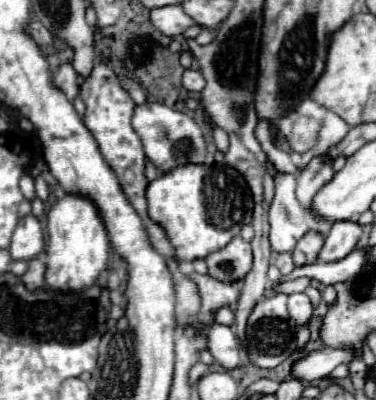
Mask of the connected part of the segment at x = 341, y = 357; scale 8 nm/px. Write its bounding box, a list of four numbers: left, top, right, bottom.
[293,348,357,380]

